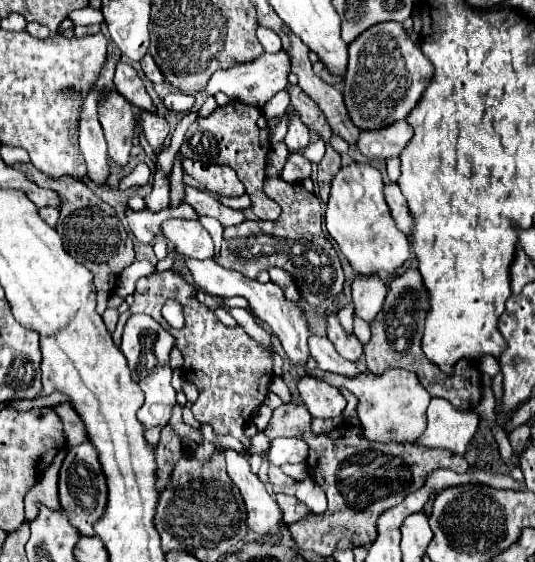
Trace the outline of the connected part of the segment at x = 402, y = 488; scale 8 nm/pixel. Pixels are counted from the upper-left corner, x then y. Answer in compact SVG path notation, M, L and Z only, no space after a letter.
M286 403L274 409L272 419L264 429L268 439L298 437L308 443L308 475L324 489L328 499L328 509L324 513L308 515L288 525L296 545L370 545L376 537L378 515L388 507L402 503L406 495L418 491L428 473L442 467L466 473L470 467L462 455L446 449L422 447L418 443L396 445L366 441L362 433L356 433L354 425L340 425L330 433L314 435L310 421L312 415L304 403Z

